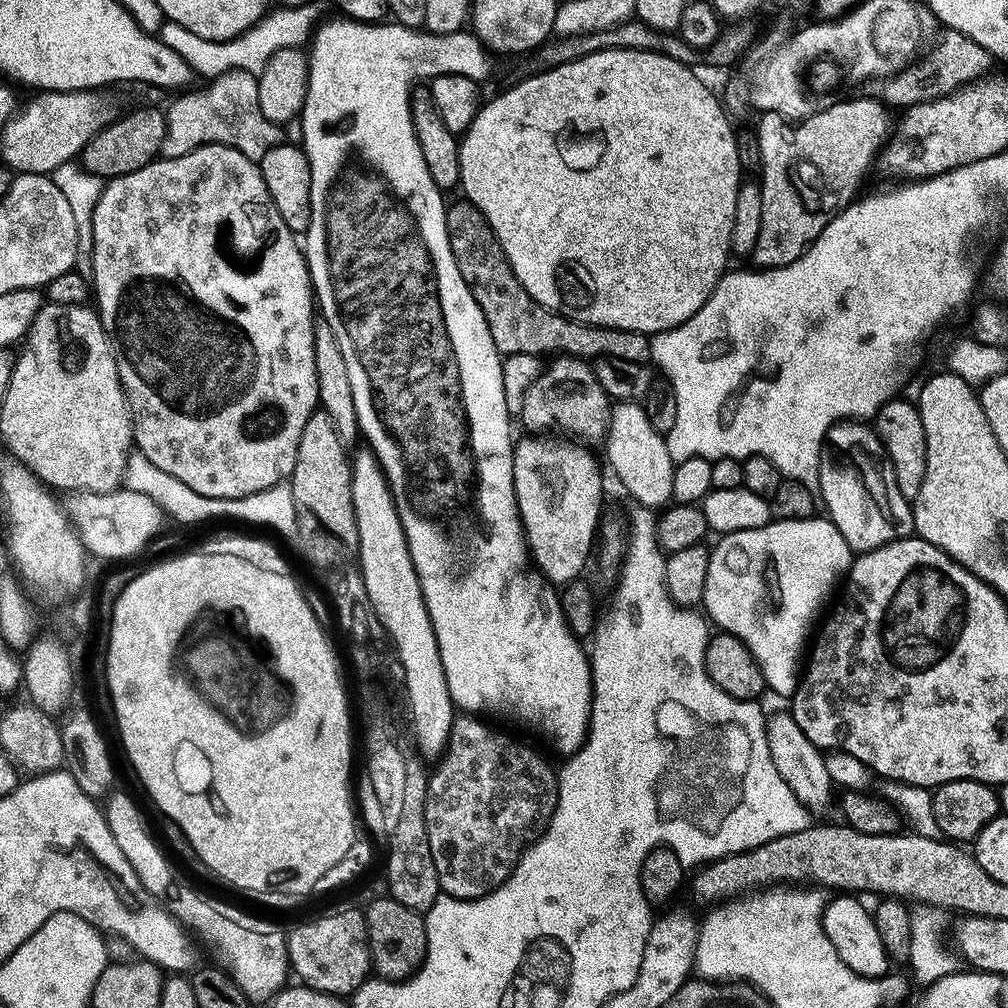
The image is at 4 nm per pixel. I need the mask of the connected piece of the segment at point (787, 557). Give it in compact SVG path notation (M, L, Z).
M809 518L807 520L781 520L773 519L766 526L755 528L754 530L738 530L737 532L725 532L719 537L720 540L708 554L708 569L706 570L706 582L704 583L704 599L702 601L703 611L706 613L707 619L719 631L728 632L731 636L736 636L740 641L752 651L752 656L758 662L758 666L764 675L765 685L769 689L772 688L778 695L784 698L790 698L796 693L796 685L800 683L802 677L802 660L800 664L800 655L805 655L806 645L809 643L808 631L812 628L812 623L816 620L816 615L820 612L820 607L824 604L824 599L832 592L832 587L836 584L836 579L843 577L847 573L853 559L854 553L849 548L848 543L844 540L843 534L833 526L831 519L816 520L817 518Z

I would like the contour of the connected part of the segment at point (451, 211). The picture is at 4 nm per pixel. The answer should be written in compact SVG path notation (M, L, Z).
M460 198L457 204L447 205L446 230L454 262L458 262L464 278L470 281L473 289L486 287L490 291L477 291L475 297L501 355L526 353L540 356L543 355L542 352L552 352L551 354L572 355L587 360L611 358L628 364L644 364L651 359L651 339L643 332L618 331L579 324L534 302L513 275L503 255L495 250L495 241L491 239L494 234L492 227L488 225L486 217L472 205L471 200Z

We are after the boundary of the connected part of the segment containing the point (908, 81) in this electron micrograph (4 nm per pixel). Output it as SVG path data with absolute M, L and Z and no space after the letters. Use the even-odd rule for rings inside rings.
M959 27L949 28L941 33L936 45L927 49L928 57L926 52L923 58L909 64L896 75L887 77L879 85L881 88L878 96L885 105L893 109L896 107L907 110L913 104L936 100L939 96L950 96L956 89L963 88L965 84L971 84L972 81L979 80L993 71L994 61L990 53L982 50L978 42L966 38L966 34Z

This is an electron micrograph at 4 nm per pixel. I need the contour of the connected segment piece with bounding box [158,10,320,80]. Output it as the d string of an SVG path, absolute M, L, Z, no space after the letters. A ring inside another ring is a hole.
M297 11L291 15L292 20L268 20L269 17L261 17L255 28L250 28L243 35L226 41L199 38L172 21L163 23L158 36L166 46L182 57L199 77L204 76L203 79L213 80L232 71L248 72L258 76L276 52L284 49L301 49L311 41L320 20L312 11Z

